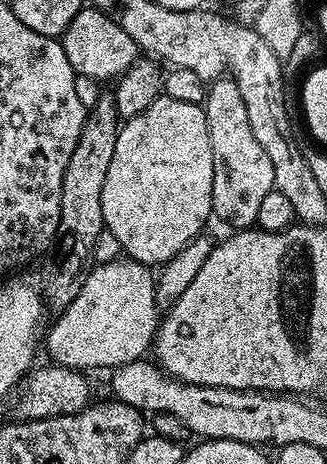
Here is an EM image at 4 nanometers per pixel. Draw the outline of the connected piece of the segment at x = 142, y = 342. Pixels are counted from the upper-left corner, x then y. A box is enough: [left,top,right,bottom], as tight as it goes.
[44,258,160,370]

